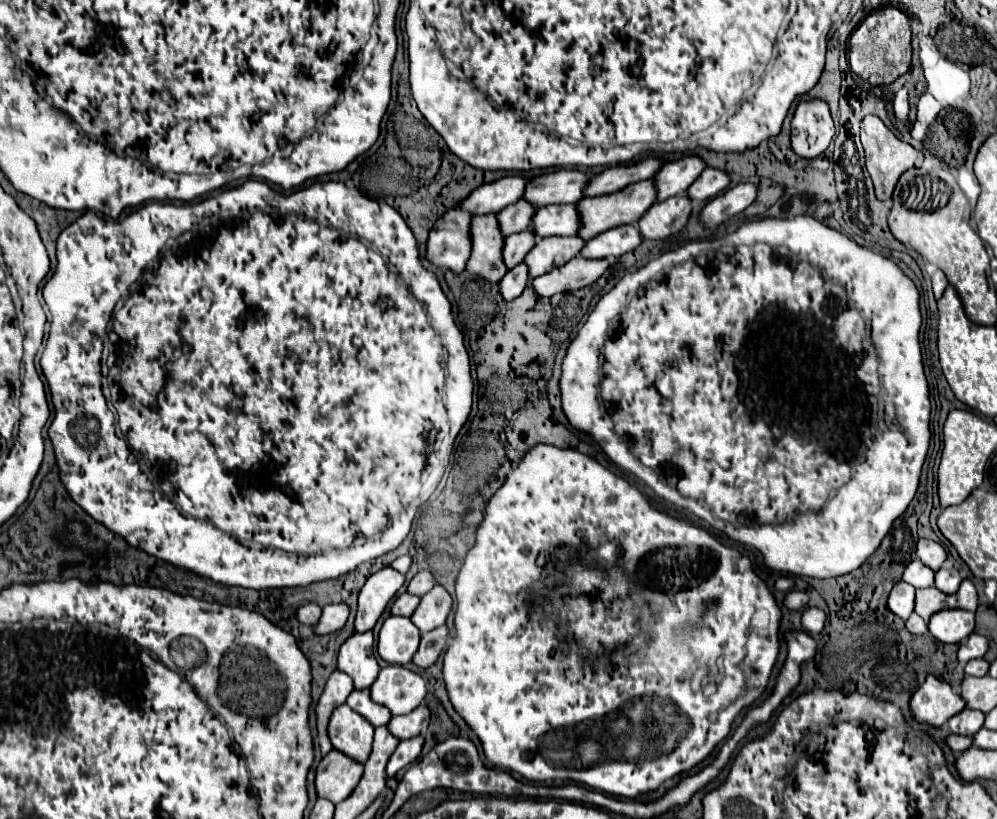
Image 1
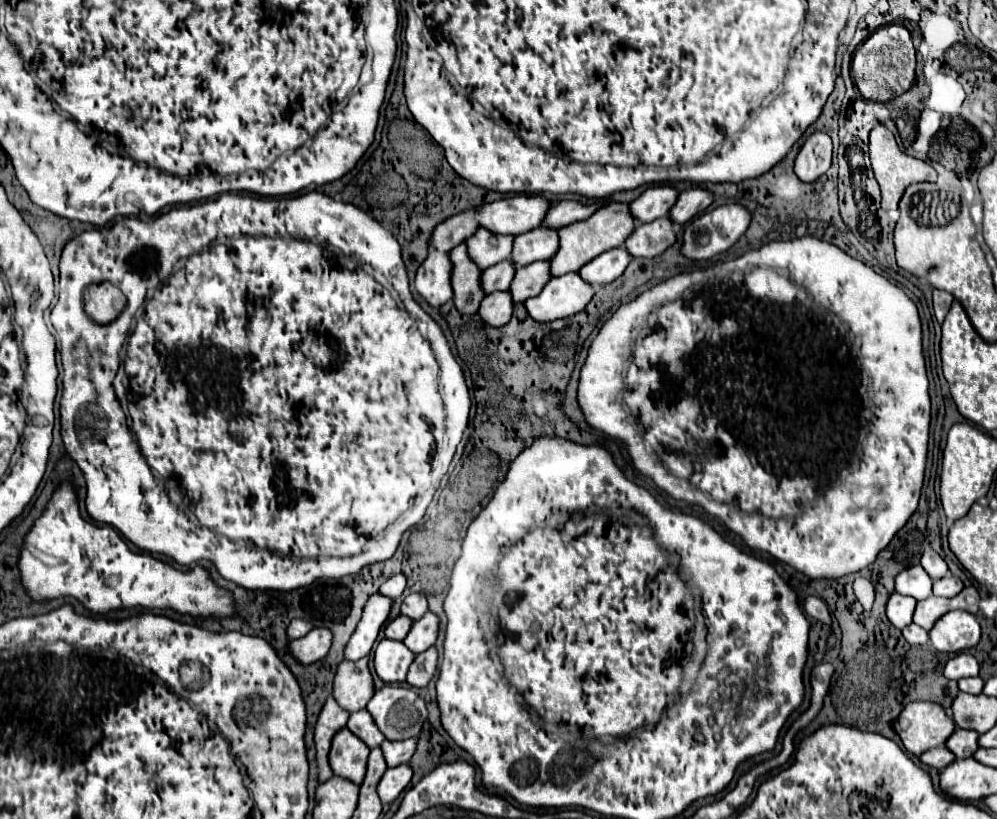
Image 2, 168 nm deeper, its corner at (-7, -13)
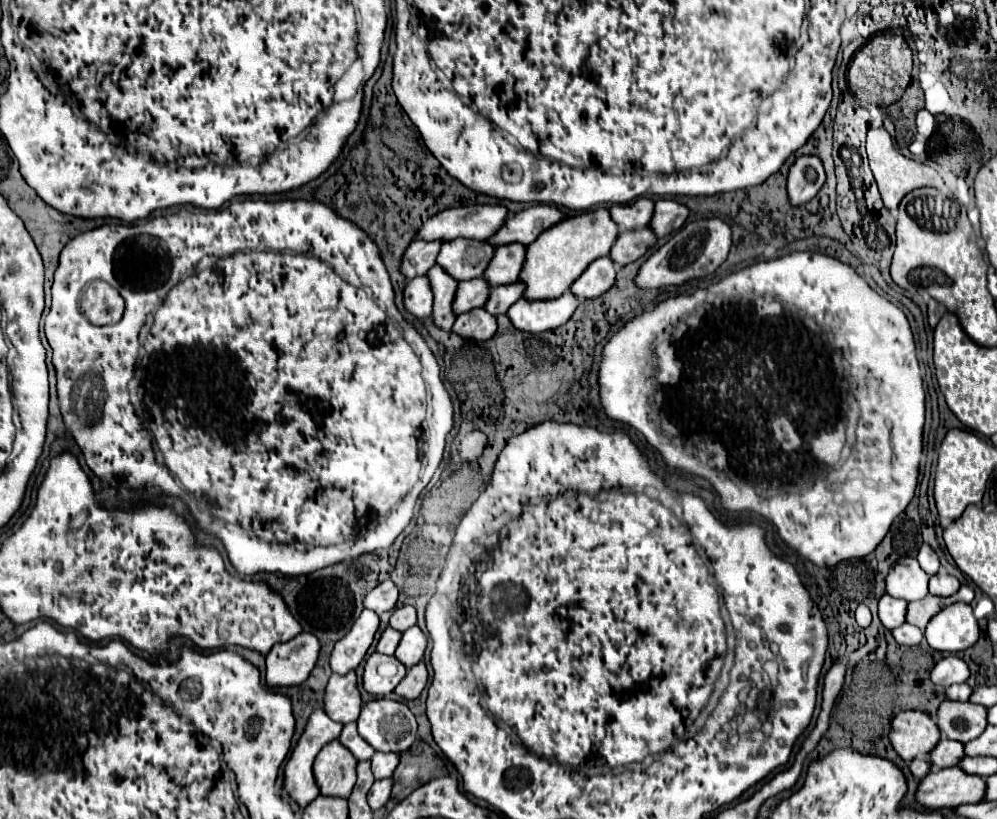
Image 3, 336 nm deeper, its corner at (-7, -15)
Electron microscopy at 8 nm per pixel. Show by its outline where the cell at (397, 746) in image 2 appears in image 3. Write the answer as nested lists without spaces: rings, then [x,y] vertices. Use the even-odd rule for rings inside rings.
[[[375,753],[371,757],[371,769],[375,779],[387,779],[393,775],[395,767],[399,763],[399,755],[397,753]]]

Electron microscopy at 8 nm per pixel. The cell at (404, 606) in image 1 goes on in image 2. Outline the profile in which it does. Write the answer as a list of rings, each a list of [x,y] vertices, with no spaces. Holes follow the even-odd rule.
[[[399,615],[399,617],[395,617],[395,619],[385,627],[385,637],[403,641],[403,637],[409,633],[411,625],[413,625],[413,619],[411,619],[411,617],[403,617],[403,615]]]

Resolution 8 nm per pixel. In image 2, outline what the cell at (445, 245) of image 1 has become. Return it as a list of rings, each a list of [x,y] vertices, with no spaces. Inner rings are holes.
[[[431,249],[429,257],[423,261],[423,265],[417,269],[415,275],[415,287],[429,305],[439,307],[453,299],[449,273],[453,273],[449,251],[441,253],[437,249]]]

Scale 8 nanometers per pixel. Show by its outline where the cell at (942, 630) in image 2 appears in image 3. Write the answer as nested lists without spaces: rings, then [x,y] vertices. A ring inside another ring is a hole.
[[[955,603],[939,611],[925,629],[925,639],[935,651],[957,653],[977,643],[979,625],[971,605]]]

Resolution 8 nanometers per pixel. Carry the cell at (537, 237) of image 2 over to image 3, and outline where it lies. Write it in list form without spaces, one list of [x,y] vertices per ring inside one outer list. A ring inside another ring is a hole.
[[[519,243],[501,245],[495,249],[493,259],[489,261],[489,267],[485,269],[483,279],[489,283],[489,287],[515,283],[523,261],[525,261],[525,247],[523,245],[519,245]]]

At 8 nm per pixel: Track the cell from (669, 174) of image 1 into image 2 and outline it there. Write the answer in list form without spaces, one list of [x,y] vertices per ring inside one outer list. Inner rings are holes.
[[[653,185],[643,191],[641,197],[637,197],[631,203],[631,215],[639,223],[649,223],[659,217],[667,217],[669,209],[675,205],[679,197],[679,191],[671,185]]]

